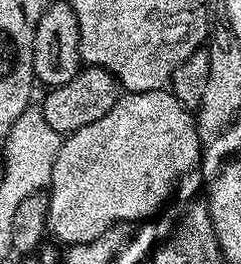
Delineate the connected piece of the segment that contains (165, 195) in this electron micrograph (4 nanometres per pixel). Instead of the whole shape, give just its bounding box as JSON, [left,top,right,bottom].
[47,90,203,245]

